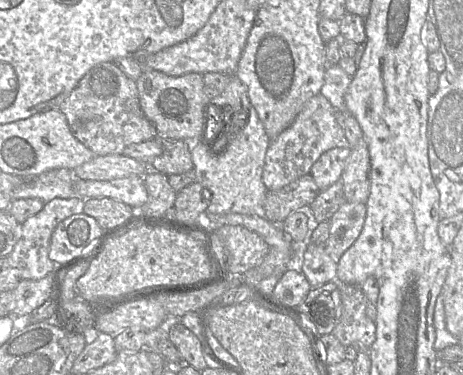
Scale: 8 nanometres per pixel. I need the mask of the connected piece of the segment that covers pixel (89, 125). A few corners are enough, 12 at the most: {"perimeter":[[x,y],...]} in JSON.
{"perimeter":[[92,67],[58,110],[98,156],[158,136],[136,81]]}

